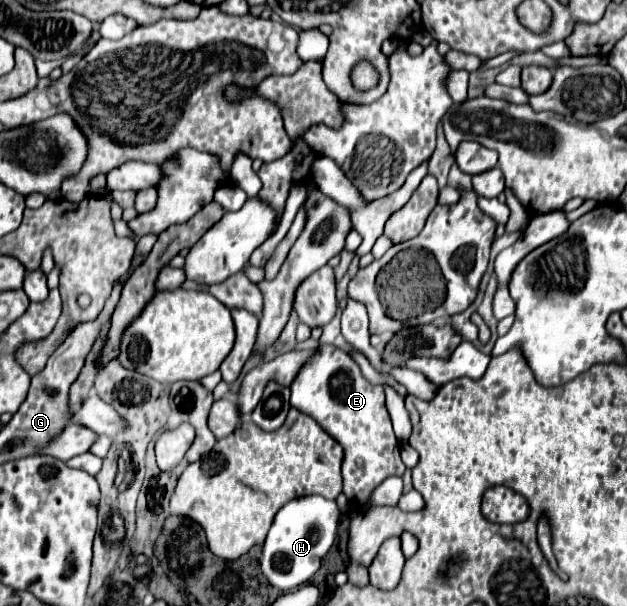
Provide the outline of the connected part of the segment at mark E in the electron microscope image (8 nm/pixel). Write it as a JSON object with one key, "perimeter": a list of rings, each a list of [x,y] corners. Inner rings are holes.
{"perimeter":[[[332,345],[320,347],[314,361],[304,365],[290,389],[292,407],[312,417],[342,445],[344,495],[358,507],[374,507],[370,503],[374,489],[384,479],[394,475],[402,477],[406,471],[406,465],[400,459],[400,443],[396,443],[392,421],[384,405],[384,389],[368,383],[352,357]]]}

